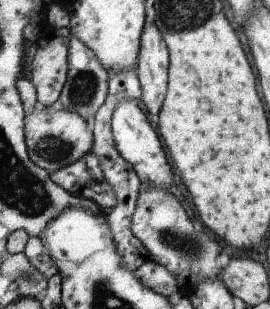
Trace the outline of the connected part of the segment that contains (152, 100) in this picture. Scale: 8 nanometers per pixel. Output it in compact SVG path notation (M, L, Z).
M155 21L145 24L141 35L140 65L137 66L137 77L142 88L140 97L149 111L157 117L164 103L168 89L168 67L171 65L171 53L168 44Z

